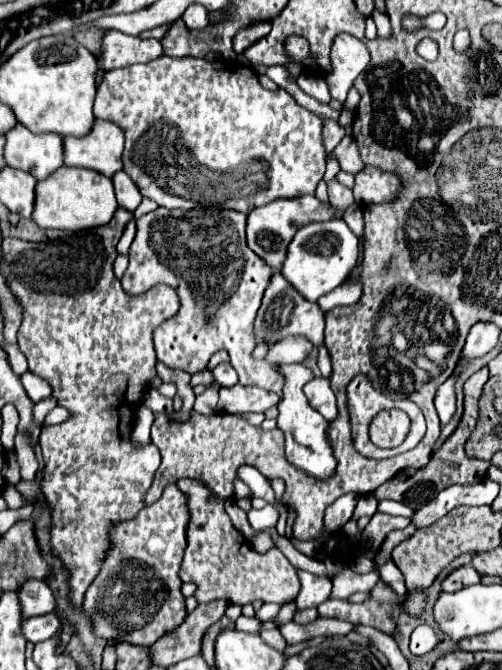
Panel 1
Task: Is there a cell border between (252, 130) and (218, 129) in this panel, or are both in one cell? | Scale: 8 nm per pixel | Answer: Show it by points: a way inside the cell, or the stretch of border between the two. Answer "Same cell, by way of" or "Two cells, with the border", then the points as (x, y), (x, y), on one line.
Same cell, by way of (237, 133)

